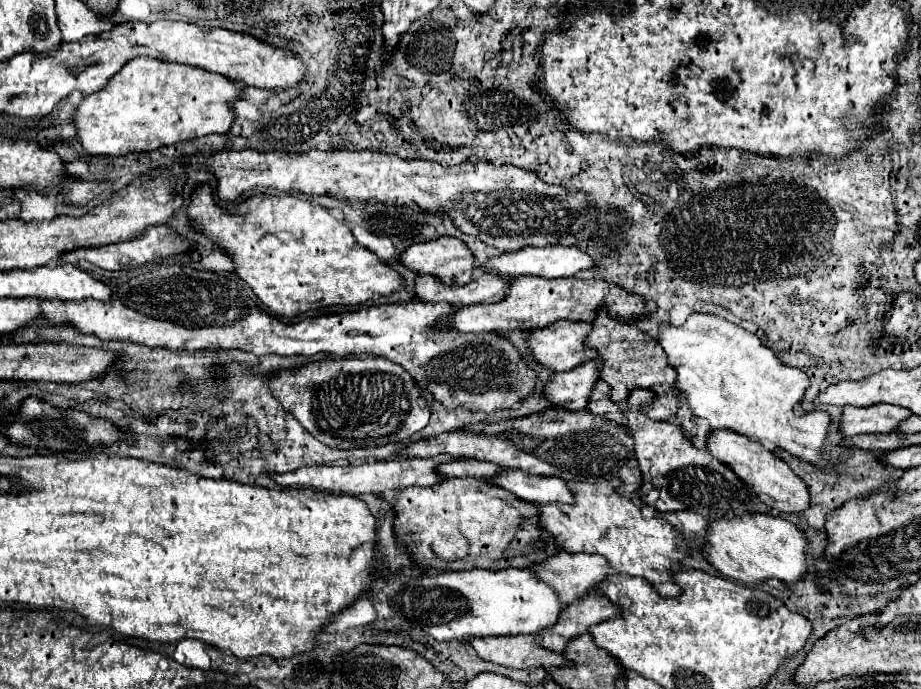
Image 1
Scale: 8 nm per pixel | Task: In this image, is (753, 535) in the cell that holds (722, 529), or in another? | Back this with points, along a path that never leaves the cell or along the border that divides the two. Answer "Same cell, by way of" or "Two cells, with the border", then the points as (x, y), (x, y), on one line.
Same cell, by way of (738, 537)

